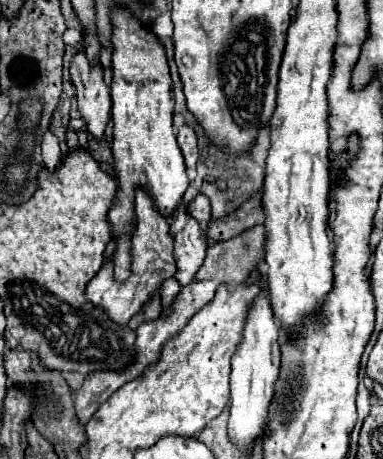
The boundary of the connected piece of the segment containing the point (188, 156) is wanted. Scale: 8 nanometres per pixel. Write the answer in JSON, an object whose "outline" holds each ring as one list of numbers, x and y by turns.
{"outline":[[183,124,177,132,177,142,179,142,179,148,185,156,187,168,193,168,195,162,197,162,197,156,199,156,197,154,197,134,195,134,195,130,191,126]]}

